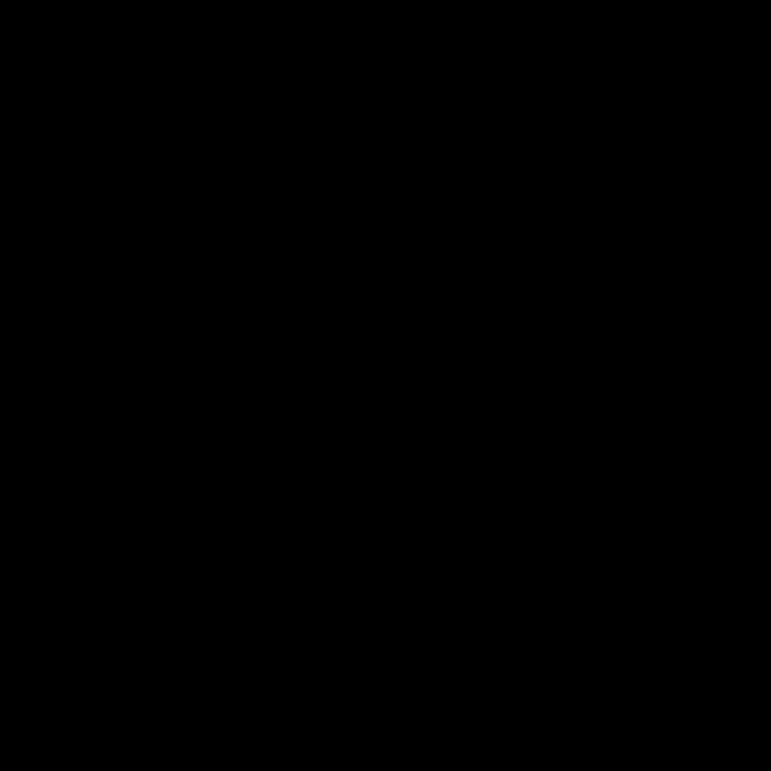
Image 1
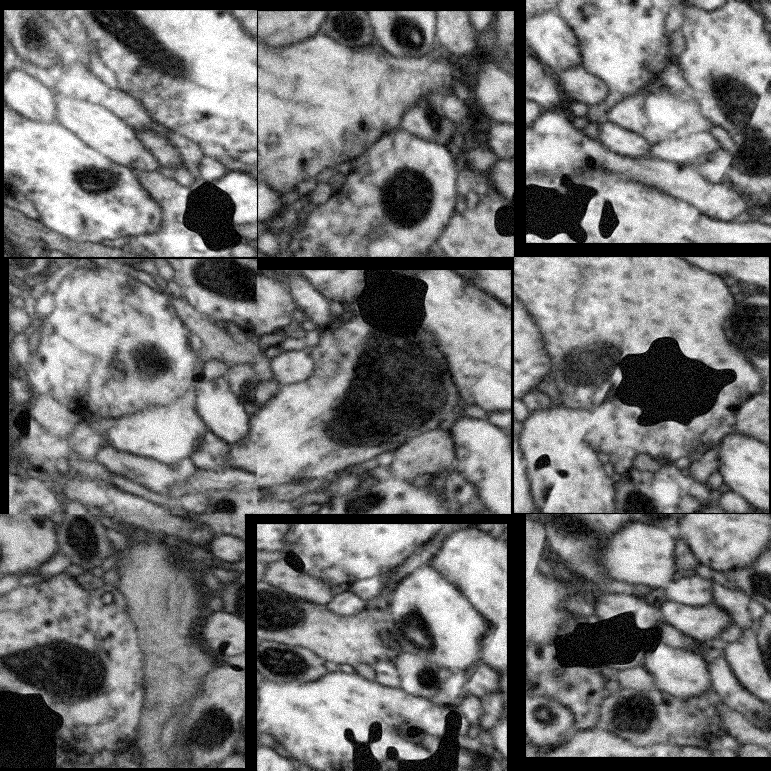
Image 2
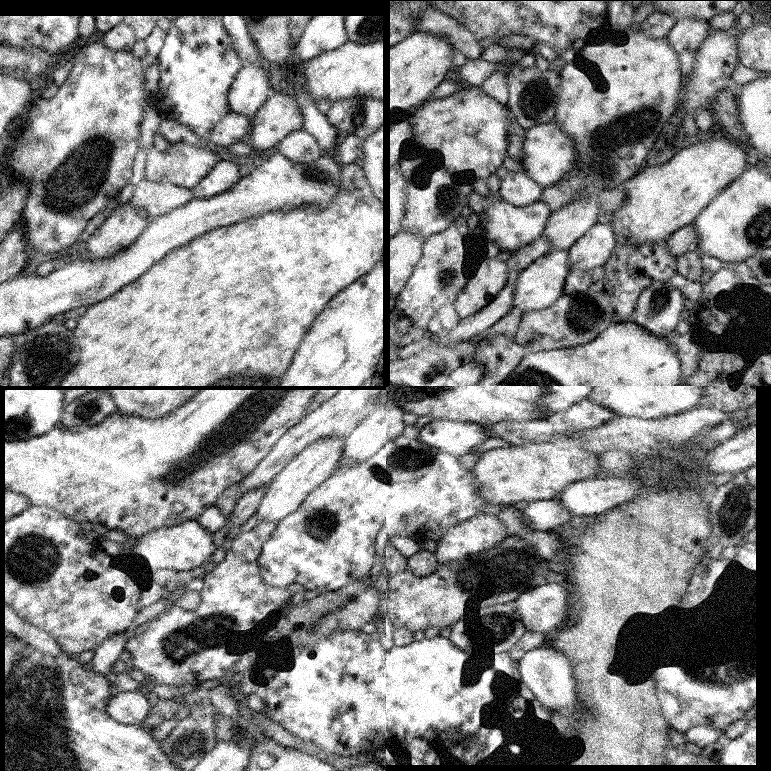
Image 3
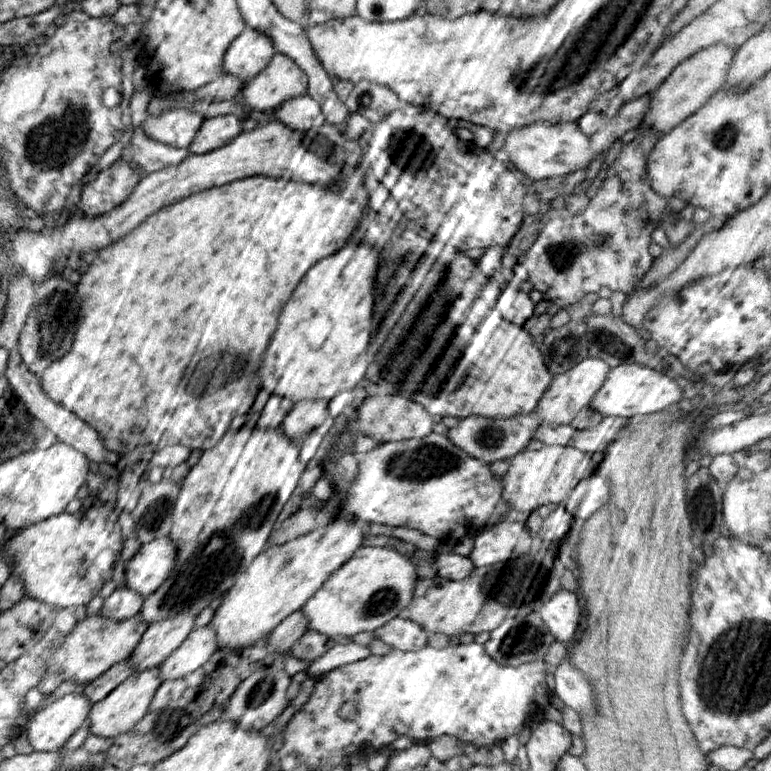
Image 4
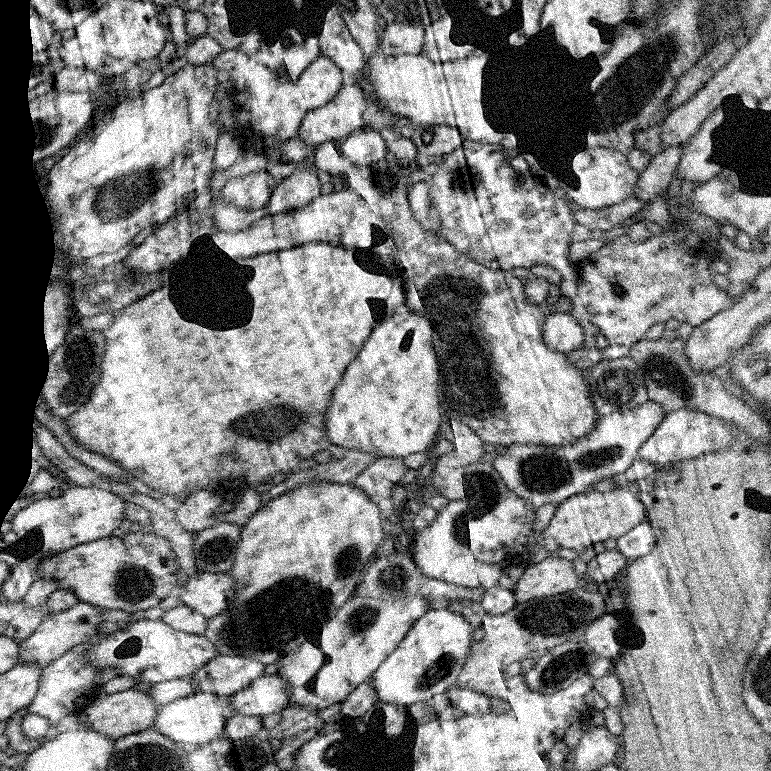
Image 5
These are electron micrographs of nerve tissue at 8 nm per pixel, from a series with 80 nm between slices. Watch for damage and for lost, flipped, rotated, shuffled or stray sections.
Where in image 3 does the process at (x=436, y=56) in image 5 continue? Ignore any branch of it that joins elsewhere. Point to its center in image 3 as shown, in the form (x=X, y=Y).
(x=28, y=406)

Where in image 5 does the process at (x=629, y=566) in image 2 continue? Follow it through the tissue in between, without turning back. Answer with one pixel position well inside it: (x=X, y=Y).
(x=208, y=594)

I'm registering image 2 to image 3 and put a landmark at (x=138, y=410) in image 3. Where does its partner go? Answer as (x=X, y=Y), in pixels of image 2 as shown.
(x=298, y=42)

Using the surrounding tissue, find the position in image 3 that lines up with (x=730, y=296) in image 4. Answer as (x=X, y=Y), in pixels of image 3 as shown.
(x=351, y=666)

